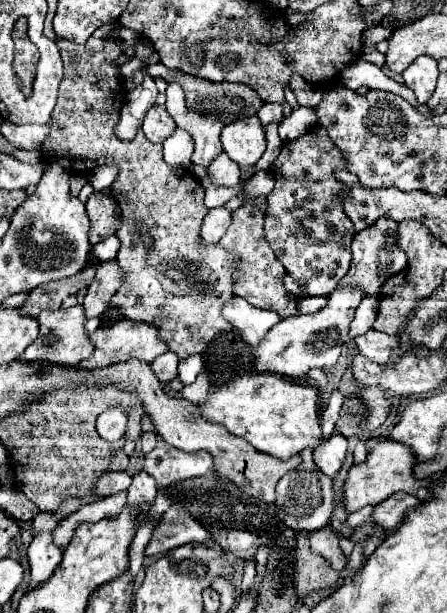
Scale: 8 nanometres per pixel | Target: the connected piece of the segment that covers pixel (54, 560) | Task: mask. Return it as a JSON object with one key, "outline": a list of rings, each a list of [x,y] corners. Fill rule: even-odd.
{"outline":[[[52,530],[36,534],[32,544],[28,546],[28,560],[30,560],[30,574],[32,574],[28,588],[46,582],[56,570],[56,566],[60,564],[60,558],[62,558],[62,548],[54,542]]]}

